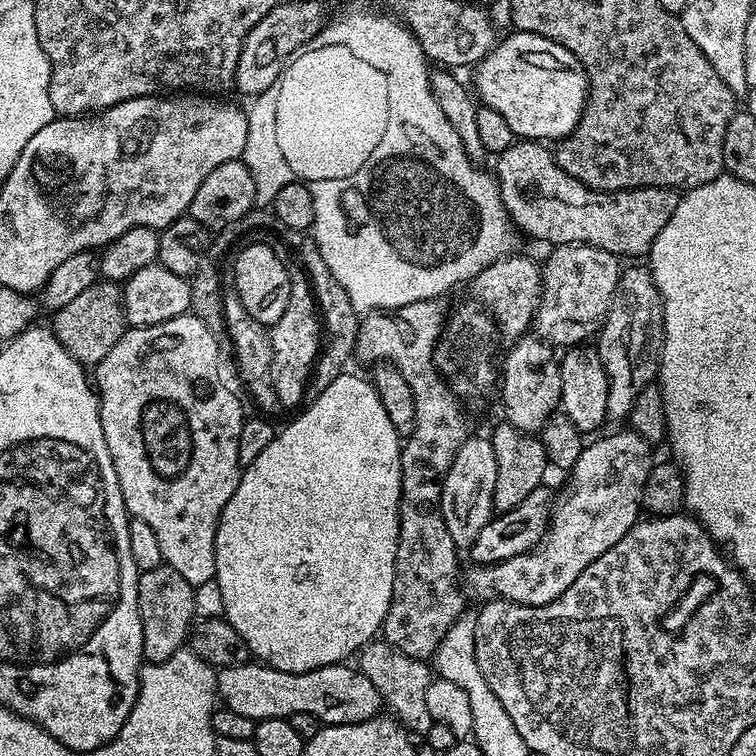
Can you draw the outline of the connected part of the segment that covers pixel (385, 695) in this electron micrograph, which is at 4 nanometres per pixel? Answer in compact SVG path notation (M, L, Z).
M376 638L360 649L358 667L362 674L366 674L366 678L370 678L374 690L378 690L387 711L409 733L425 734L430 730L433 719L429 708L426 707L426 686L430 686L434 672L425 661L410 658L410 654L402 654L402 650L386 643L383 638Z

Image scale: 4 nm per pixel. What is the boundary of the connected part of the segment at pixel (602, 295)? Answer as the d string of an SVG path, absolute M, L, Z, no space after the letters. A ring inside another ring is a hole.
M558 244L551 249L548 261L543 261L544 289L540 295L540 304L536 307L534 332L541 340L560 350L583 345L597 335L610 310L610 302L614 298L614 290L618 286L618 278L622 271L621 257L612 252L603 252L589 244Z

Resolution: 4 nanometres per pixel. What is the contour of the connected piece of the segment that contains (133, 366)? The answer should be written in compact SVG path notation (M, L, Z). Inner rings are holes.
M191 314L178 318L170 318L170 322L162 322L145 328L129 327L123 338L116 343L114 350L102 358L100 364L94 368L94 387L100 397L100 421L106 438L106 446L110 450L110 458L114 462L114 470L118 474L118 486L122 490L124 506L128 509L129 517L137 516L142 522L147 522L158 538L158 546L162 546L164 563L170 565L186 582L198 585L210 582L216 575L216 531L222 510L226 502L230 502L230 494L238 490L238 482L242 465L238 458L238 434L242 434L242 426L246 419L246 412L240 409L240 400L227 388L220 384L220 369L222 363L219 358L218 342L214 342L214 334L206 330L200 319Z

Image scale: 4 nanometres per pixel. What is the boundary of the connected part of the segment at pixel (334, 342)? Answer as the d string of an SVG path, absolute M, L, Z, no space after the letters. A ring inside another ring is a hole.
M308 242L298 251L298 259L304 266L304 271L308 273L308 283L312 286L312 296L316 299L318 315L322 321L322 332L326 339L322 344L322 351L314 365L314 379L309 383L306 393L309 401L318 398L334 378L338 378L346 370L348 359L353 359L356 350L356 339L360 329L361 317L356 311L354 302L350 302L350 294L346 294L342 282L330 274L330 266L326 266L326 258L318 250L314 242Z

